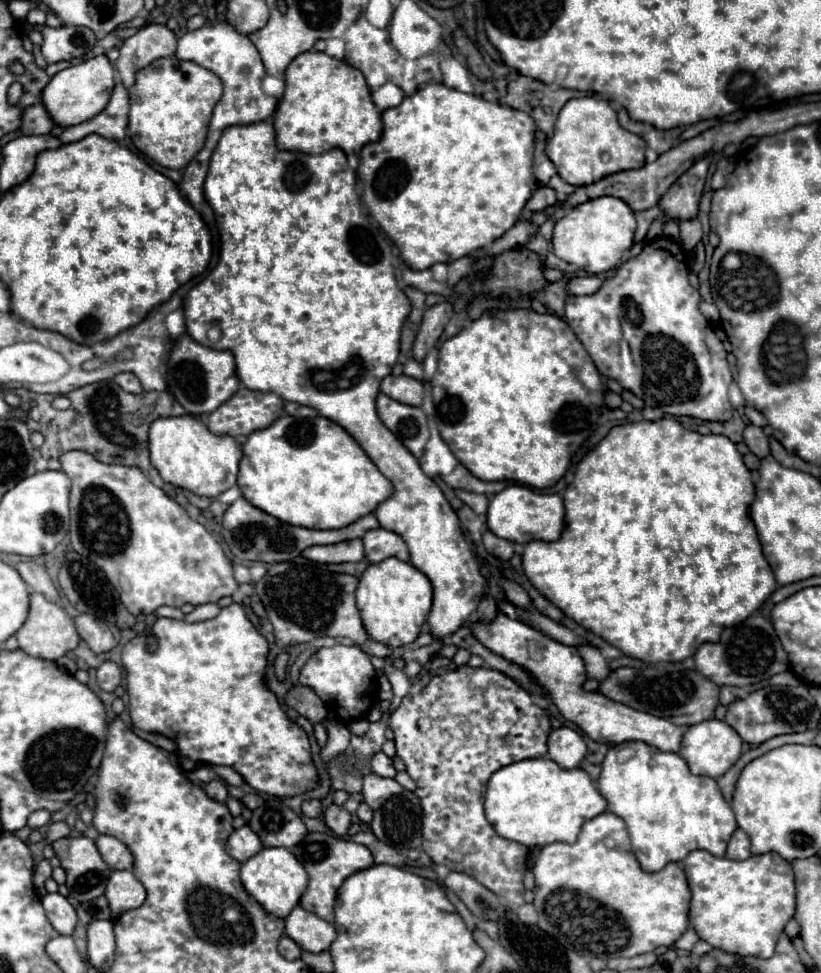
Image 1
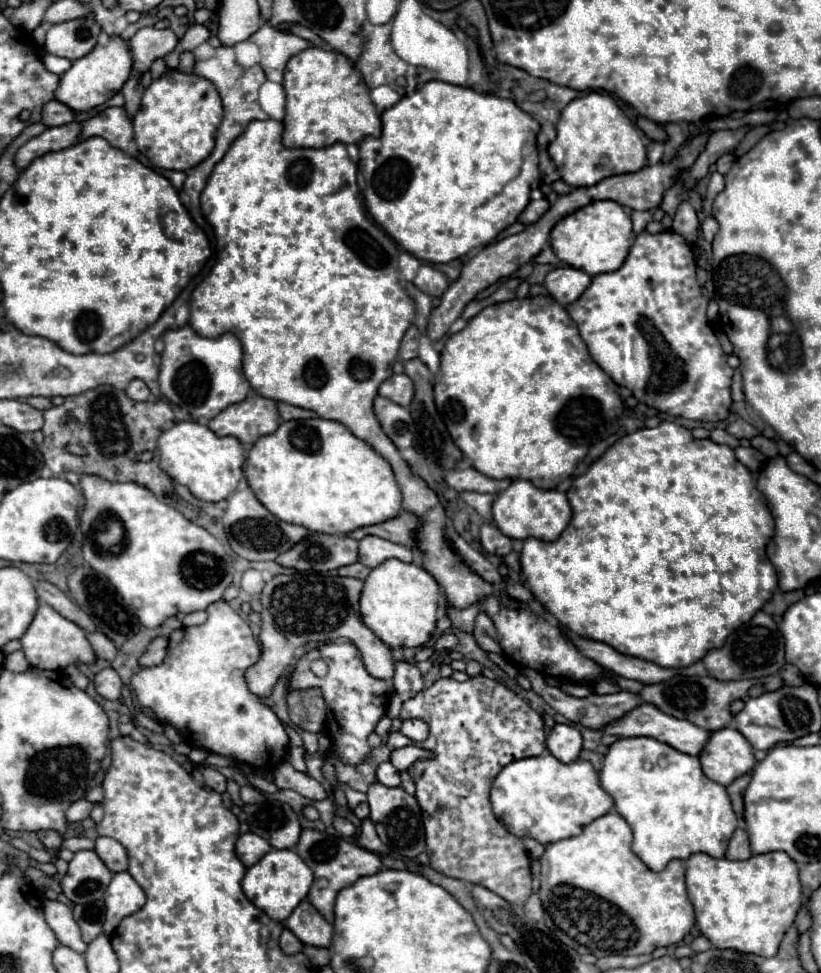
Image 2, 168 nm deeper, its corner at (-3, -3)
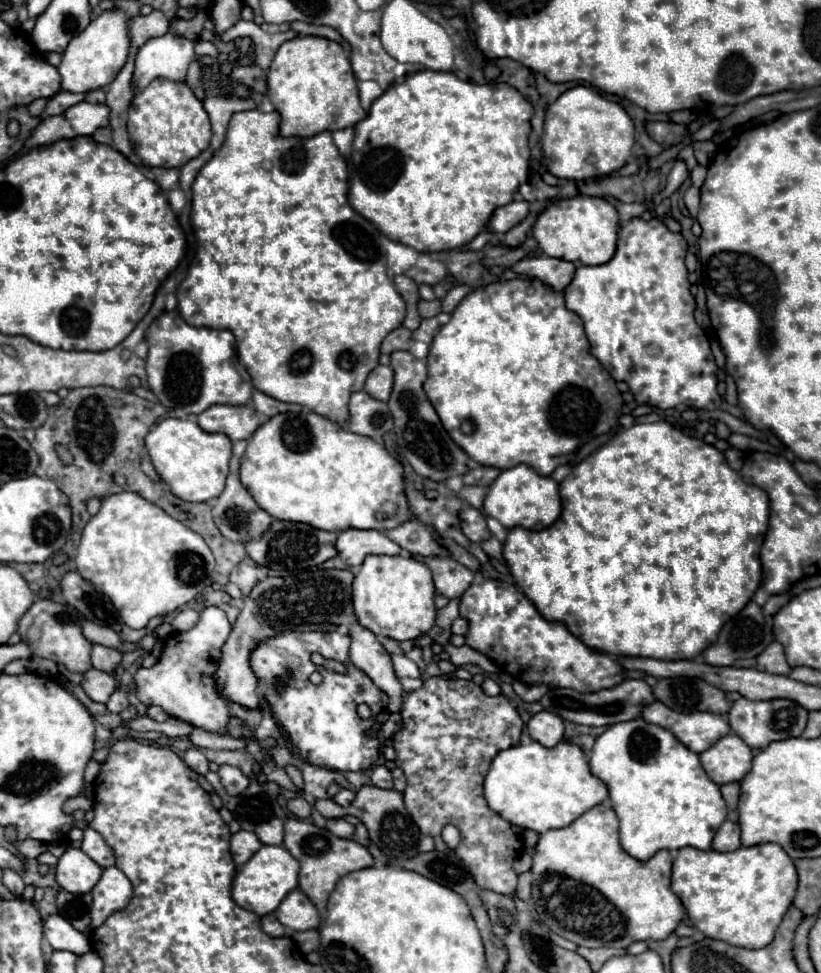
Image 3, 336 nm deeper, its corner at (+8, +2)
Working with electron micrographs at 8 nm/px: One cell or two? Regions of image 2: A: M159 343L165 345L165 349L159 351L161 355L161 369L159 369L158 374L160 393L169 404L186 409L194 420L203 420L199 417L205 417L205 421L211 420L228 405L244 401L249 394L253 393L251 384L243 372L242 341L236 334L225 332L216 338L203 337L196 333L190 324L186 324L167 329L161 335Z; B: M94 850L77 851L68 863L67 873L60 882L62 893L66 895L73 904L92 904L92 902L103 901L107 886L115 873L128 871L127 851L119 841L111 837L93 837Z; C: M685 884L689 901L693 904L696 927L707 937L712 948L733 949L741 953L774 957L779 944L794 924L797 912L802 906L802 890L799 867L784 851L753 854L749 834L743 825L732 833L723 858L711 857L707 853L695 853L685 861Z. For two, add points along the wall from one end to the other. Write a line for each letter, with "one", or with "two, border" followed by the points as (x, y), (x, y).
A: one
B: two, border (94, 849), (98, 858), (113, 874)
C: two, border (753, 855), (744, 859), (724, 857)

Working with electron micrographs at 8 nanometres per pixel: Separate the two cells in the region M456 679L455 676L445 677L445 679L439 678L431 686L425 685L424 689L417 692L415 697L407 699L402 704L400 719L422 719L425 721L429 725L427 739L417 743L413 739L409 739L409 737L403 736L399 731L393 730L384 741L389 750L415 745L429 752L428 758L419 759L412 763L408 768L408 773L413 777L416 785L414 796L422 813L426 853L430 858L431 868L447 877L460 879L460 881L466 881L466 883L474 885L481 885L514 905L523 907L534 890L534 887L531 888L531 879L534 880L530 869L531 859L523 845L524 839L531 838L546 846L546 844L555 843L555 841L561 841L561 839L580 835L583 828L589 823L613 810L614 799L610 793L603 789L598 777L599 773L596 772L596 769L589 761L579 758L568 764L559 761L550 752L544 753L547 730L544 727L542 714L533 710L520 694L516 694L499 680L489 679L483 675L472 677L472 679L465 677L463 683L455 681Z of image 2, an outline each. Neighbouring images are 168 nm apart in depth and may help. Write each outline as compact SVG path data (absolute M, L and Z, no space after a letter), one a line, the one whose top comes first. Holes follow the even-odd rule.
M483 675L463 678L463 683L455 681L457 677L439 678L431 686L425 685L415 697L402 704L401 720L422 719L429 725L427 739L419 743L393 730L384 741L389 750L415 745L429 752L429 757L419 759L408 768L415 781L416 797L421 809L425 831L426 853L430 866L447 877L460 879L466 883L481 885L510 901L514 905L524 906L532 894L530 855L524 847L523 838L513 835L506 829L504 822L498 820L492 809L490 791L493 781L501 769L512 761L544 754L547 730L542 714L532 709L520 694L516 694L499 680Z
M547 752L518 759L495 777L490 791L492 809L506 829L523 840L531 838L546 846L568 839L614 808L614 799L603 789L598 774L583 758L568 764Z

